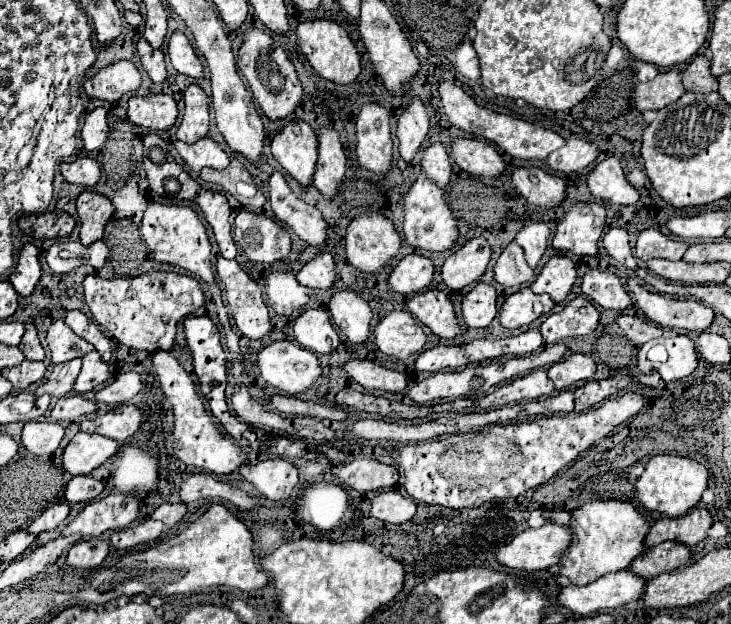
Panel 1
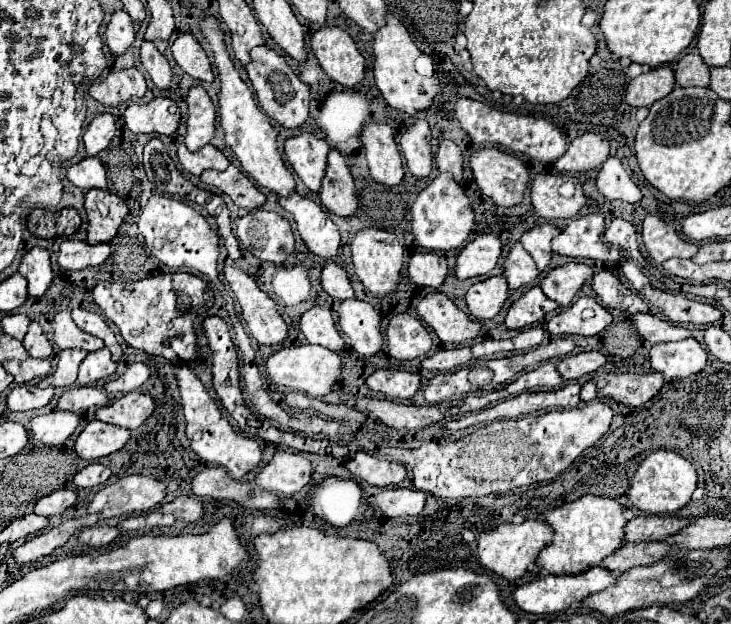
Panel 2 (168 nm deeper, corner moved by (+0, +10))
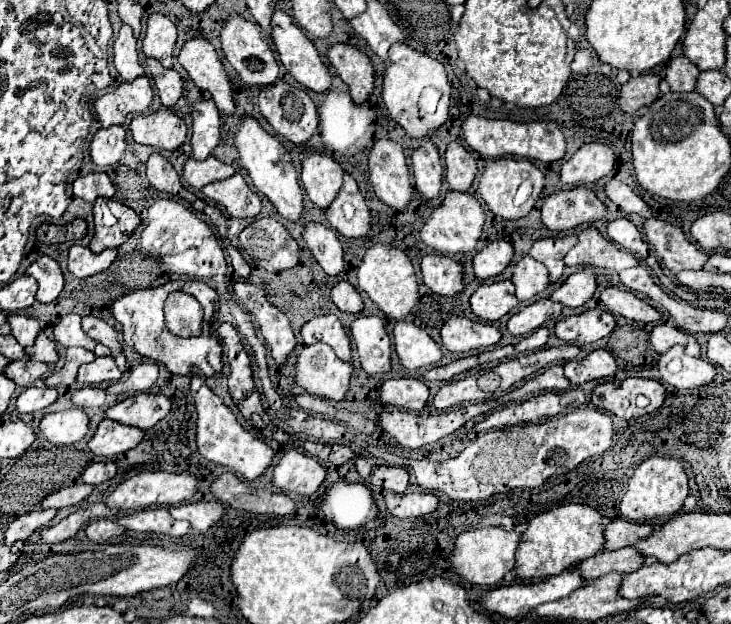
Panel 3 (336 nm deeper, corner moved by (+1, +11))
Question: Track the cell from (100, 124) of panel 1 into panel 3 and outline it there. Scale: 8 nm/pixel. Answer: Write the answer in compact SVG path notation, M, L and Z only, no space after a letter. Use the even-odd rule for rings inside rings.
M112 125L110 129L98 129L92 143L90 143L90 157L98 167L114 165L122 159L126 149L124 141L124 127Z

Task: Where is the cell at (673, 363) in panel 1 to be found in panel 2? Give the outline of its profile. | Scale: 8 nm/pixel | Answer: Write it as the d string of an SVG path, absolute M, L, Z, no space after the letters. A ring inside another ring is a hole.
M695 338L663 344L663 350L665 358L661 356L660 347L659 350L658 347L653 347L649 353L649 360L651 368L655 372L661 372L665 380L689 378L701 372L707 364L707 352L701 348L701 344Z

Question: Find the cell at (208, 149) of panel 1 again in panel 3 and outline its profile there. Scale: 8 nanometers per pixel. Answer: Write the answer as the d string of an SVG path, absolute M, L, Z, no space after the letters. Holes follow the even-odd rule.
M210 155L204 161L196 161L194 157L188 157L186 163L184 163L184 179L194 189L202 189L204 185L208 185L212 181L226 179L226 177L230 177L234 173L236 173L236 169L232 165L222 163L214 155Z

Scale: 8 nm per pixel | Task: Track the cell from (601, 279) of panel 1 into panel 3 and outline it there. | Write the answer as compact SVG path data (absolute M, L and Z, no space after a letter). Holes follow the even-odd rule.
M604 287L600 291L600 301L610 313L628 317L636 323L658 323L662 319L658 309L622 287Z

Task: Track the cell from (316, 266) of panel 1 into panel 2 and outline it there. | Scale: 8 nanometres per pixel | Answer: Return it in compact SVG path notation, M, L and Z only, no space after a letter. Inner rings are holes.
M335 262L325 264L325 268L321 272L321 286L331 298L337 298L337 300L355 298L347 272L341 266L337 266Z

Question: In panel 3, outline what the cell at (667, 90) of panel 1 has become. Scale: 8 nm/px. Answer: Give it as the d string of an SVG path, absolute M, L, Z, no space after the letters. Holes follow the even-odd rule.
M646 73L632 77L620 89L620 107L626 113L636 113L640 107L652 105L660 93L660 75Z

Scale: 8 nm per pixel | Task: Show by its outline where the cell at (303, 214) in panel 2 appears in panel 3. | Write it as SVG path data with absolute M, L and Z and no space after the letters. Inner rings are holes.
M306 221L302 239L306 241L308 249L312 251L312 255L316 257L316 261L328 275L338 275L342 271L342 267L344 267L342 245L340 245L334 229L326 227L322 223L316 223L316 221Z

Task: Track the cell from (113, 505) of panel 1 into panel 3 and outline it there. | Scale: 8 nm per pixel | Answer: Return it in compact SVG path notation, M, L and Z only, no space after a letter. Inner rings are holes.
M140 471L134 477L128 477L126 481L122 481L106 499L106 505L124 513L130 511L140 511L140 509L148 509L152 505L156 507L166 507L166 505L176 505L188 497L192 497L196 493L198 487L198 479L188 475L188 473L166 473L166 471Z

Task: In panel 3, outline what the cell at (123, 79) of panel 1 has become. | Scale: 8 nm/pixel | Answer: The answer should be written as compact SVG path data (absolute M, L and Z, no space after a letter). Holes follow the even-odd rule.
M136 77L136 81L120 81L112 91L96 97L94 109L102 127L122 125L130 113L146 113L152 95L148 77Z

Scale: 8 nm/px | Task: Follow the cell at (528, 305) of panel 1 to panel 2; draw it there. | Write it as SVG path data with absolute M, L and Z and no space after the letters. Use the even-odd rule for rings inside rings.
M533 286L529 292L525 292L507 312L505 318L505 326L509 330L523 330L539 320L545 318L547 312L557 310L559 304L545 298L545 294L541 292L539 286Z

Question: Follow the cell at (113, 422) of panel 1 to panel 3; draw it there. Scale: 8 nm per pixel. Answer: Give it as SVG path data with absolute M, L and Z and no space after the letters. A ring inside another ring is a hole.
M138 393L106 409L106 417L124 425L138 427L138 429L150 429L160 419L164 419L168 411L170 411L170 401L166 395Z

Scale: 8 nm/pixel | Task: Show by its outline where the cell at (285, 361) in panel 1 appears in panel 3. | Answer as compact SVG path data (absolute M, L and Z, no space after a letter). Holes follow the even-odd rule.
M324 343L306 345L296 355L292 383L316 397L342 401L348 391L352 369L352 363L340 361L336 353L332 353L332 347Z

